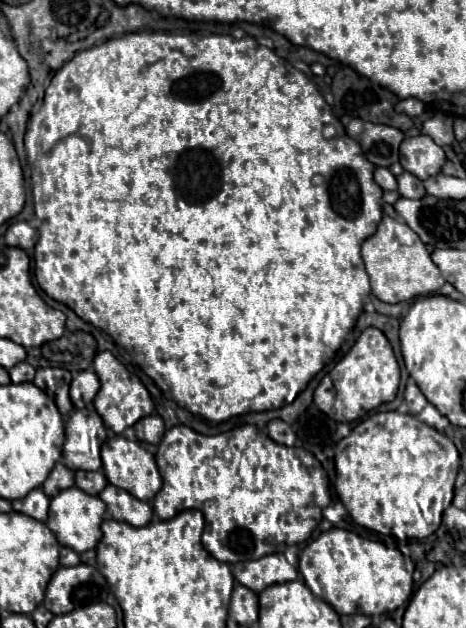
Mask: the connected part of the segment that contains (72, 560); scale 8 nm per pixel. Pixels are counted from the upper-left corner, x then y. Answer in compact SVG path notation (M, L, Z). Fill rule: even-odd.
M61 547L60 566L71 567L71 565L79 565L79 563L81 563L81 561L79 561L79 555L77 555L73 549Z

